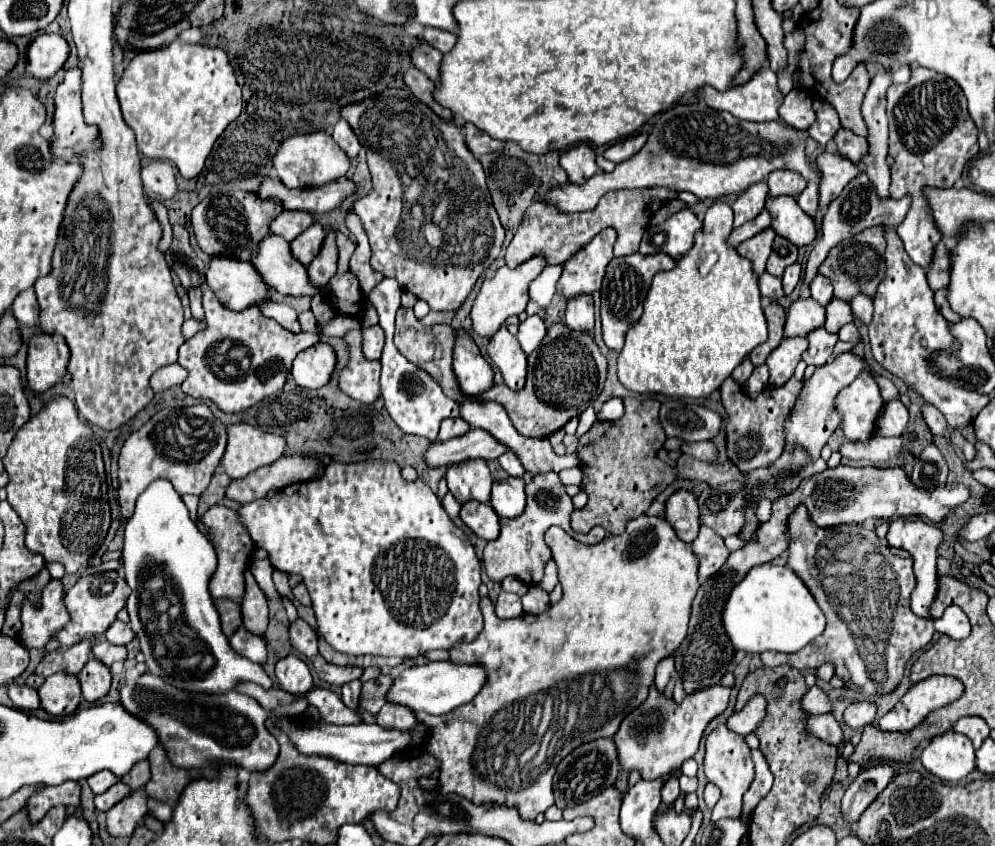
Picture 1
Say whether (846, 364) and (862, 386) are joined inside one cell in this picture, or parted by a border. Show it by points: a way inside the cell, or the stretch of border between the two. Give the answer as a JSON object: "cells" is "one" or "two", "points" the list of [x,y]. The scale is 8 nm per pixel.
{"cells":"two","points":[[841,425],[841,414],[837,411],[835,399],[862,372],[869,371],[875,377],[875,381],[880,387],[880,394],[885,401]]}

